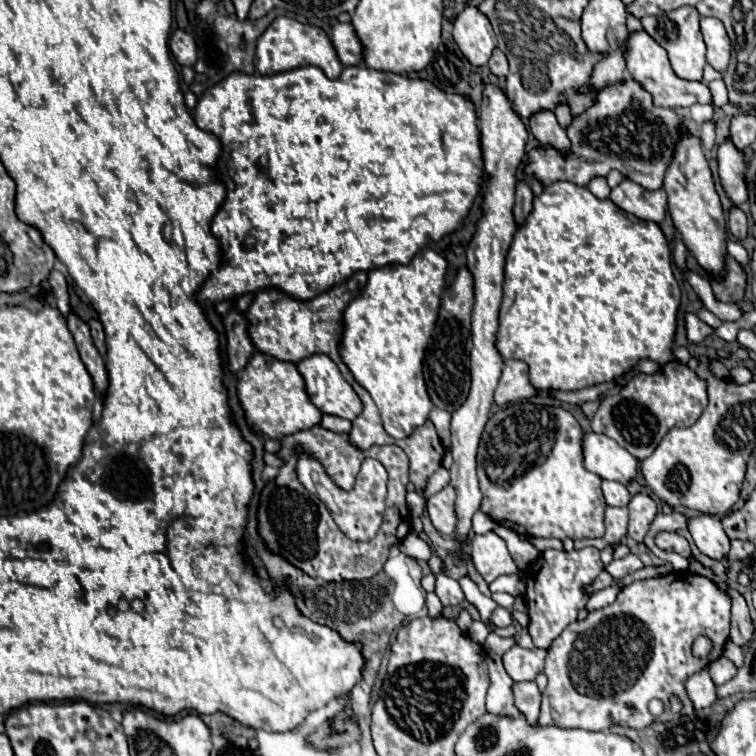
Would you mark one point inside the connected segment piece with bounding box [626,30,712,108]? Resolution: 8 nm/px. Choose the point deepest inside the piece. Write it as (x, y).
(647, 61)

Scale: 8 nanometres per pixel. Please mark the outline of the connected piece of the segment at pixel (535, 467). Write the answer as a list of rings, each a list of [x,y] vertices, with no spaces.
[[[520,402],[492,414],[482,432],[478,448],[478,482],[484,496],[480,510],[496,524],[518,534],[558,540],[602,538],[606,510],[606,500],[602,496],[602,478],[584,468],[582,438],[584,432],[578,420],[568,410],[558,406]]]

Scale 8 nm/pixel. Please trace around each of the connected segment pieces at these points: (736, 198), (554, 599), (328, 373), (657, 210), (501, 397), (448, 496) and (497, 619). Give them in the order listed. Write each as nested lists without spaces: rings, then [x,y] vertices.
[[[730,136],[718,144],[718,166],[720,166],[720,178],[722,186],[728,192],[732,204],[740,206],[748,202],[748,188],[746,188],[746,162],[744,162],[744,152],[734,148]]]
[[[582,548],[582,550],[544,550],[538,560],[526,572],[526,606],[530,616],[528,632],[534,640],[536,648],[548,650],[552,640],[562,634],[562,630],[572,624],[578,612],[586,606],[588,594],[586,588],[594,582],[594,578],[604,570],[600,560],[600,552],[596,548]]]
[[[314,354],[298,362],[298,370],[306,380],[310,400],[324,412],[354,420],[362,412],[362,402],[352,386],[344,380],[338,366],[326,354]]]
[[[622,180],[614,188],[614,194],[610,194],[610,200],[622,210],[638,216],[640,220],[652,220],[658,224],[666,218],[668,210],[666,192],[662,188],[650,192],[630,180]]]
[[[506,360],[500,384],[494,394],[494,402],[498,406],[506,406],[516,400],[526,400],[536,396],[538,390],[530,384],[528,378],[528,364],[522,360]]]
[[[446,486],[444,490],[428,498],[430,522],[444,536],[454,534],[454,500],[456,500],[456,492],[452,486]]]
[[[498,606],[498,608],[492,612],[490,620],[494,622],[494,626],[498,626],[498,628],[506,628],[506,626],[512,624],[512,612],[510,612],[508,608]]]

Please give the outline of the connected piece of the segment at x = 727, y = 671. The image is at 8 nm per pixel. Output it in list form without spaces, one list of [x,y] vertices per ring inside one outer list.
[[[720,656],[716,662],[712,662],[712,664],[708,666],[708,672],[710,672],[712,682],[718,686],[718,684],[724,684],[724,682],[728,682],[730,678],[736,676],[736,666],[734,666],[732,660],[728,660],[726,656]]]

